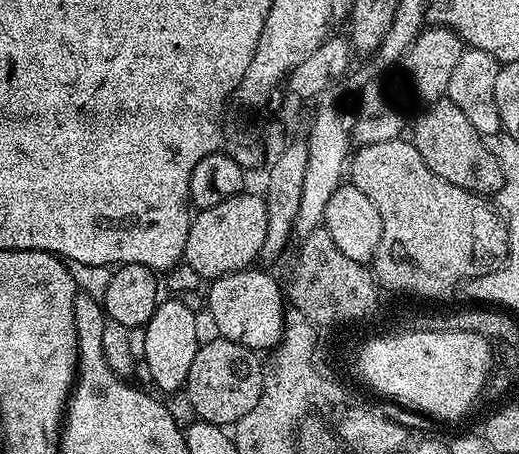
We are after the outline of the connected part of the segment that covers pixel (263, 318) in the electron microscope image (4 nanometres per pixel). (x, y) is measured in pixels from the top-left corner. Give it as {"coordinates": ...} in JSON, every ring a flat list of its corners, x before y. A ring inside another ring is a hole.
{"coordinates":[[257,270,236,271,212,280,208,284,209,315,217,326,216,334,220,338,230,339,255,352,265,353,268,347,276,348,281,341,287,322,287,299,283,294,283,287,281,289,267,272]]}

